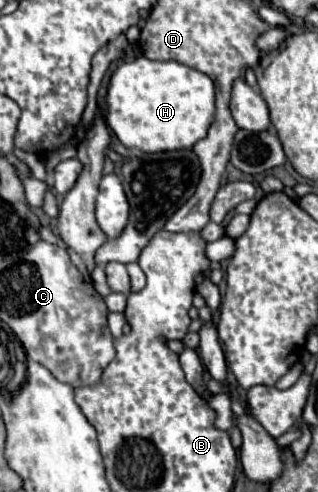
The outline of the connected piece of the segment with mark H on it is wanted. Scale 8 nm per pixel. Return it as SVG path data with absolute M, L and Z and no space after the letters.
M140 56L134 62L120 62L116 66L108 84L106 106L108 126L126 148L138 148L142 152L186 150L192 148L194 142L202 140L214 122L214 82L210 76L180 62L156 62Z

